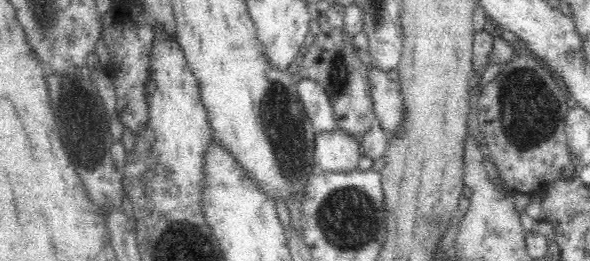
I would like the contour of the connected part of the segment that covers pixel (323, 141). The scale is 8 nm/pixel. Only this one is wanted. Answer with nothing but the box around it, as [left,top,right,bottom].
[313,128,359,171]

